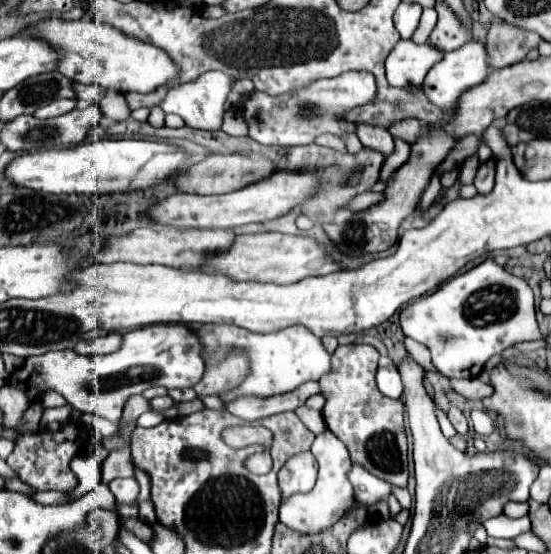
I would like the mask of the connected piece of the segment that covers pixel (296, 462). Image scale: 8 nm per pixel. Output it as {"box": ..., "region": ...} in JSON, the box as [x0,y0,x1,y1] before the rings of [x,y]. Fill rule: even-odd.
{"box":[279,452,317,500],"region":[[[299,452],[279,470],[279,488],[281,500],[297,494],[309,492],[315,486],[317,478],[317,460],[311,452]]]}

